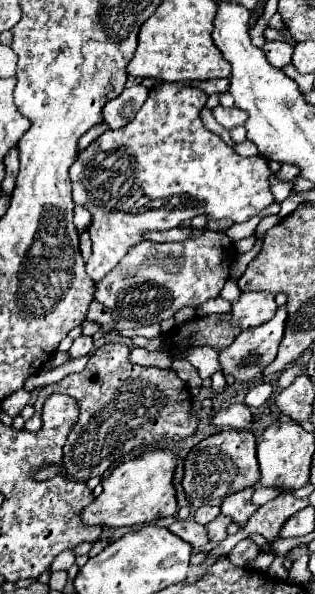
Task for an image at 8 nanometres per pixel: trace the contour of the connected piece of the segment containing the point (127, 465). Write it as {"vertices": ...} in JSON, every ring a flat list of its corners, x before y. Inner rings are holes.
{"vertices":[[146,450,140,456,118,464,108,478,102,480,104,492,90,504,98,506,98,512,90,512,88,508,82,512,82,520,86,524,102,524,108,528,148,524,152,520,172,516,178,510,176,504,176,488,174,488,174,470,176,470,176,452,166,450]]}

